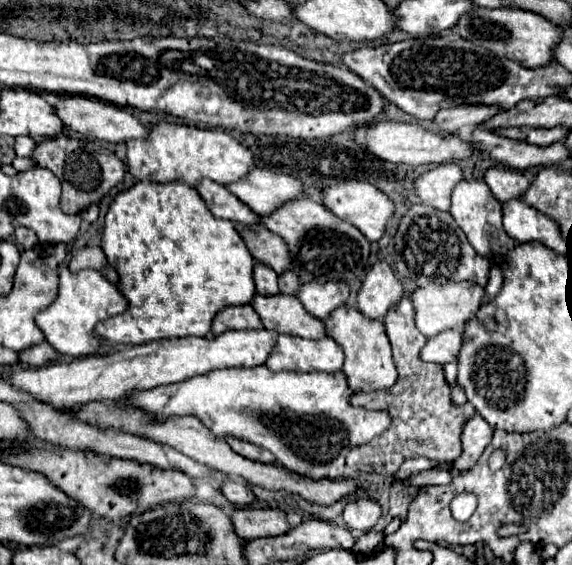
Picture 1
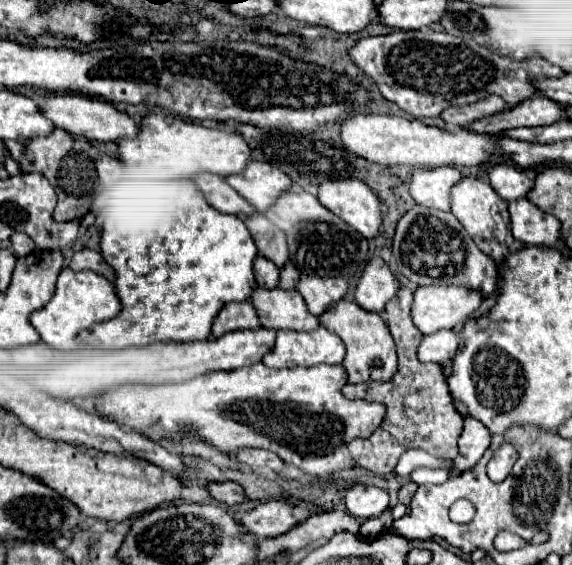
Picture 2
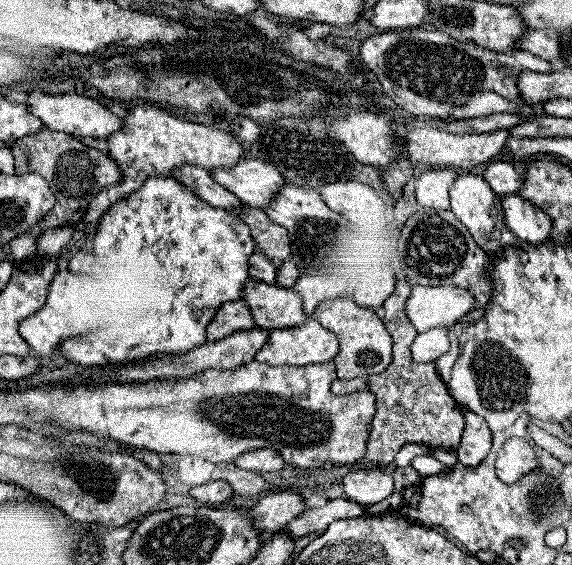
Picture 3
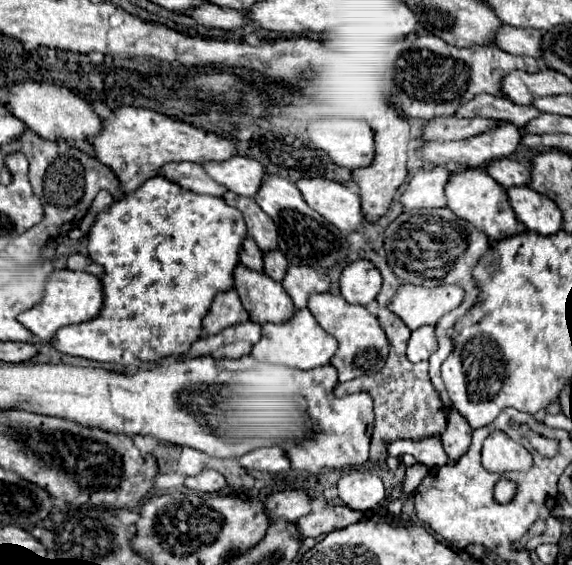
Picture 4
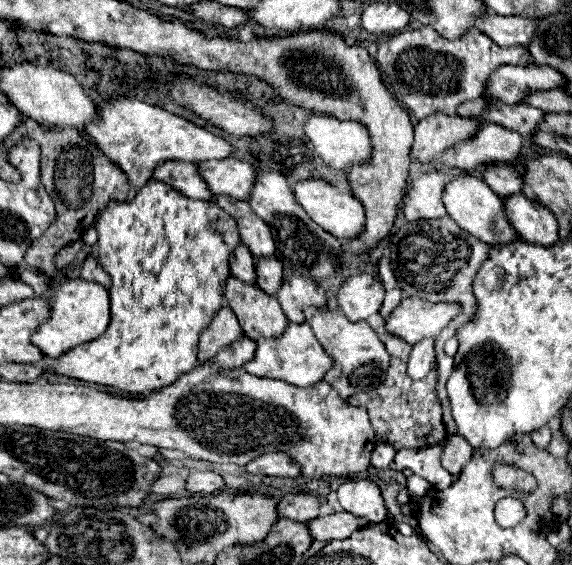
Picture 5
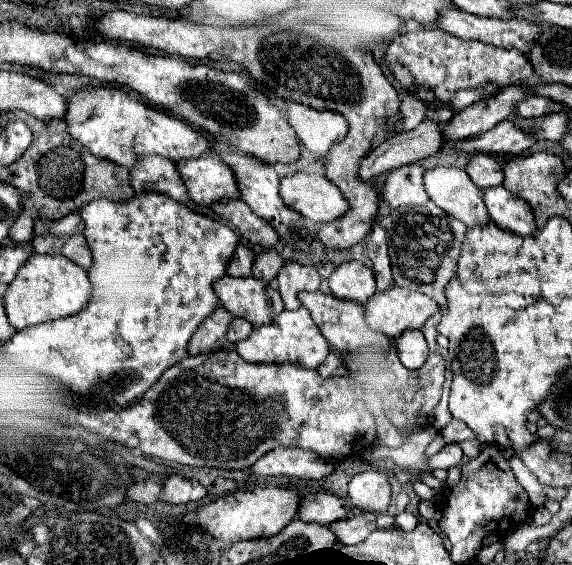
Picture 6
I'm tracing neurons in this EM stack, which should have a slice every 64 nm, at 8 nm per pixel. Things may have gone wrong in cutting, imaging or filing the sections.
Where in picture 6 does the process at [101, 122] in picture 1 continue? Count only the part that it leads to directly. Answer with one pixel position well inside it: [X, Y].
[7, 91]

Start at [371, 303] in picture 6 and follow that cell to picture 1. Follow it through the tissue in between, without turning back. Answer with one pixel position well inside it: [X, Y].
[437, 308]

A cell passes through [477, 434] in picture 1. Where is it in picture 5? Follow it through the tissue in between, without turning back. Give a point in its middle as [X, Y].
[456, 452]

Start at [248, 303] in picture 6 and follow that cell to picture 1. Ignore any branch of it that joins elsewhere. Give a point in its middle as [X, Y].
[280, 313]

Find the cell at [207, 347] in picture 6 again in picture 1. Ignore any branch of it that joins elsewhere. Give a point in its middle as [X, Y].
[241, 317]

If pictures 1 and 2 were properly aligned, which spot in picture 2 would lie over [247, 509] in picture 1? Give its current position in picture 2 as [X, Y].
[244, 511]

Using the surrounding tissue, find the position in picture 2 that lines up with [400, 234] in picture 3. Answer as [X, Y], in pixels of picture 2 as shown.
[389, 232]

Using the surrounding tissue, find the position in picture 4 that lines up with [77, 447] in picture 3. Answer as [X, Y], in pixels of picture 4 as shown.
[80, 431]

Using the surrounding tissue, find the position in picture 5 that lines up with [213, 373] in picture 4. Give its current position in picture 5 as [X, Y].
[216, 386]

